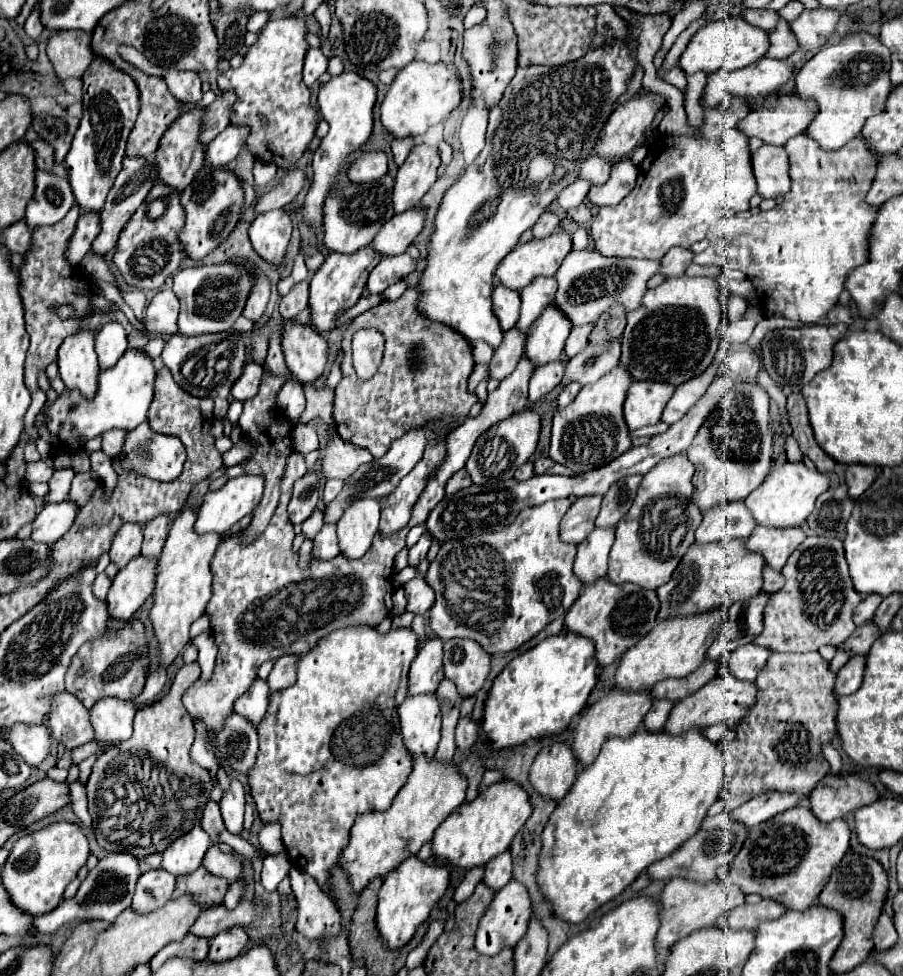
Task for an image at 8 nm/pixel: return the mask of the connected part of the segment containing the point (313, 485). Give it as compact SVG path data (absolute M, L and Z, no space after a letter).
M306 473L306 477L294 483L294 495L288 503L288 521L292 525L304 523L316 509L318 499L320 499L318 477L314 473Z

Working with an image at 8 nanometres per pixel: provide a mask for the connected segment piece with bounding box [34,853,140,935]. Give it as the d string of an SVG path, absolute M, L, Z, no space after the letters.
M112 853L112 855L104 857L104 859L100 859L98 867L94 867L88 873L88 877L82 881L76 897L64 899L54 911L50 911L46 915L38 915L34 919L36 933L38 935L54 933L54 931L58 931L58 927L62 927L68 921L86 921L86 919L114 921L124 909L130 907L138 877L140 877L138 861L136 861L136 857L132 857L128 853Z

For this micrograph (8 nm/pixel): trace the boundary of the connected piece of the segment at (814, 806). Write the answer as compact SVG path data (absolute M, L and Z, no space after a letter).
M826 775L812 789L810 811L822 821L830 823L864 805L878 801L876 789L860 777L834 777Z

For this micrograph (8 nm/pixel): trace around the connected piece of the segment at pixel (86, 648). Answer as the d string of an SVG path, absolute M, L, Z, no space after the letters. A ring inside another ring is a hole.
M130 621L120 631L106 631L102 639L94 639L84 643L76 657L72 657L66 673L66 691L78 697L84 707L92 707L96 701L104 697L114 699L132 699L142 693L148 673L148 647L144 637L144 625L140 621ZM84 667L88 673L84 677L78 677L78 669Z

